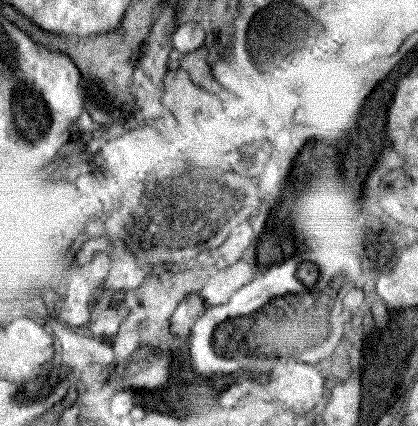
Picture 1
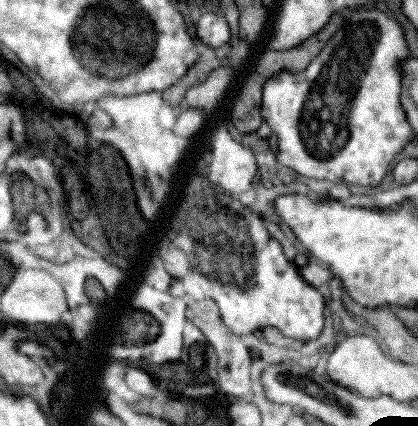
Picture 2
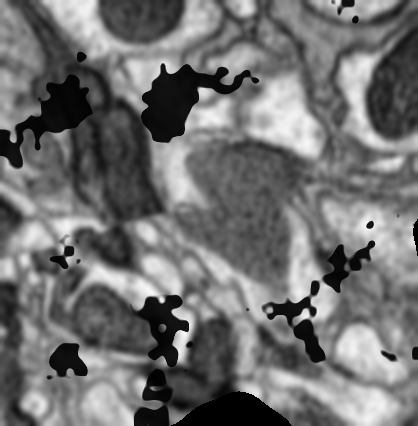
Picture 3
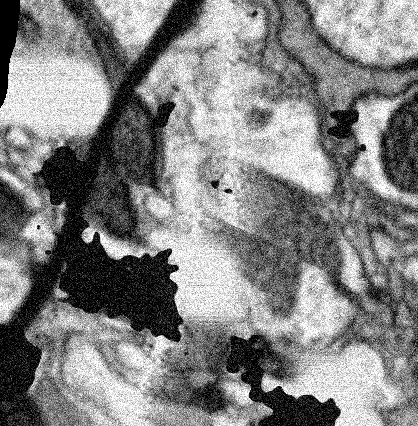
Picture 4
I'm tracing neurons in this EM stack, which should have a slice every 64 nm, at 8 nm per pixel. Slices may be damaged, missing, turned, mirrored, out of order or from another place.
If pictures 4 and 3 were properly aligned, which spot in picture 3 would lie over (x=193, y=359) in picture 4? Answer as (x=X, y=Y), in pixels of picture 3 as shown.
(x=208, y=364)

